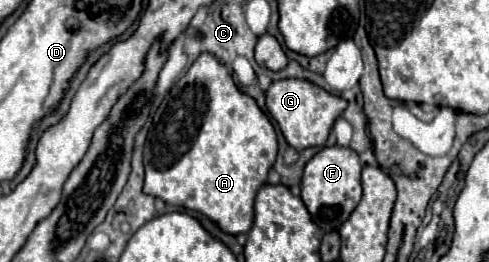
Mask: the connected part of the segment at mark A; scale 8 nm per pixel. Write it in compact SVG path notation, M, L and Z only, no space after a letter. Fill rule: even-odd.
M203 52L187 74L171 88L155 112L149 130L143 160L145 186L143 192L163 198L167 204L177 204L187 210L197 210L209 216L227 234L247 232L253 226L253 200L257 190L267 182L267 172L277 156L277 132L255 98L241 92L233 74L213 54Z

